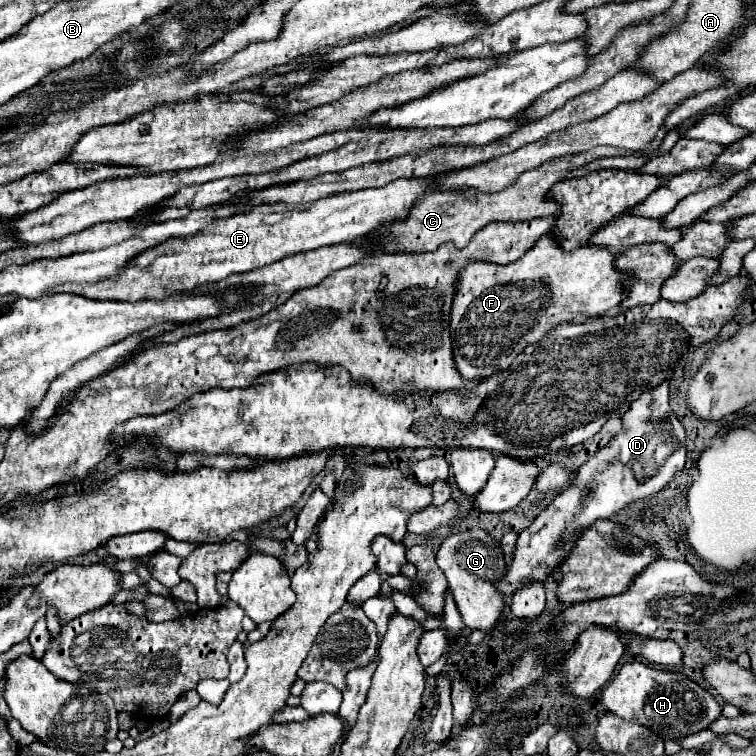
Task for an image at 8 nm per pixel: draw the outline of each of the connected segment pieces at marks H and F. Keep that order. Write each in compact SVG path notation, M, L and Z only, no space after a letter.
M640 661L626 663L604 687L602 705L624 721L634 721L656 731L664 741L680 741L686 735L708 729L708 725L722 713L720 703L686 675L660 671Z
M552 235L540 237L530 251L508 265L496 263L468 263L456 277L456 293L450 309L450 337L452 355L458 373L470 383L476 379L486 379L496 371L504 371L526 345L540 341L552 327L560 323L604 317L620 305L624 299L624 279L612 271L612 255L606 247L578 247L574 251L564 251Z

